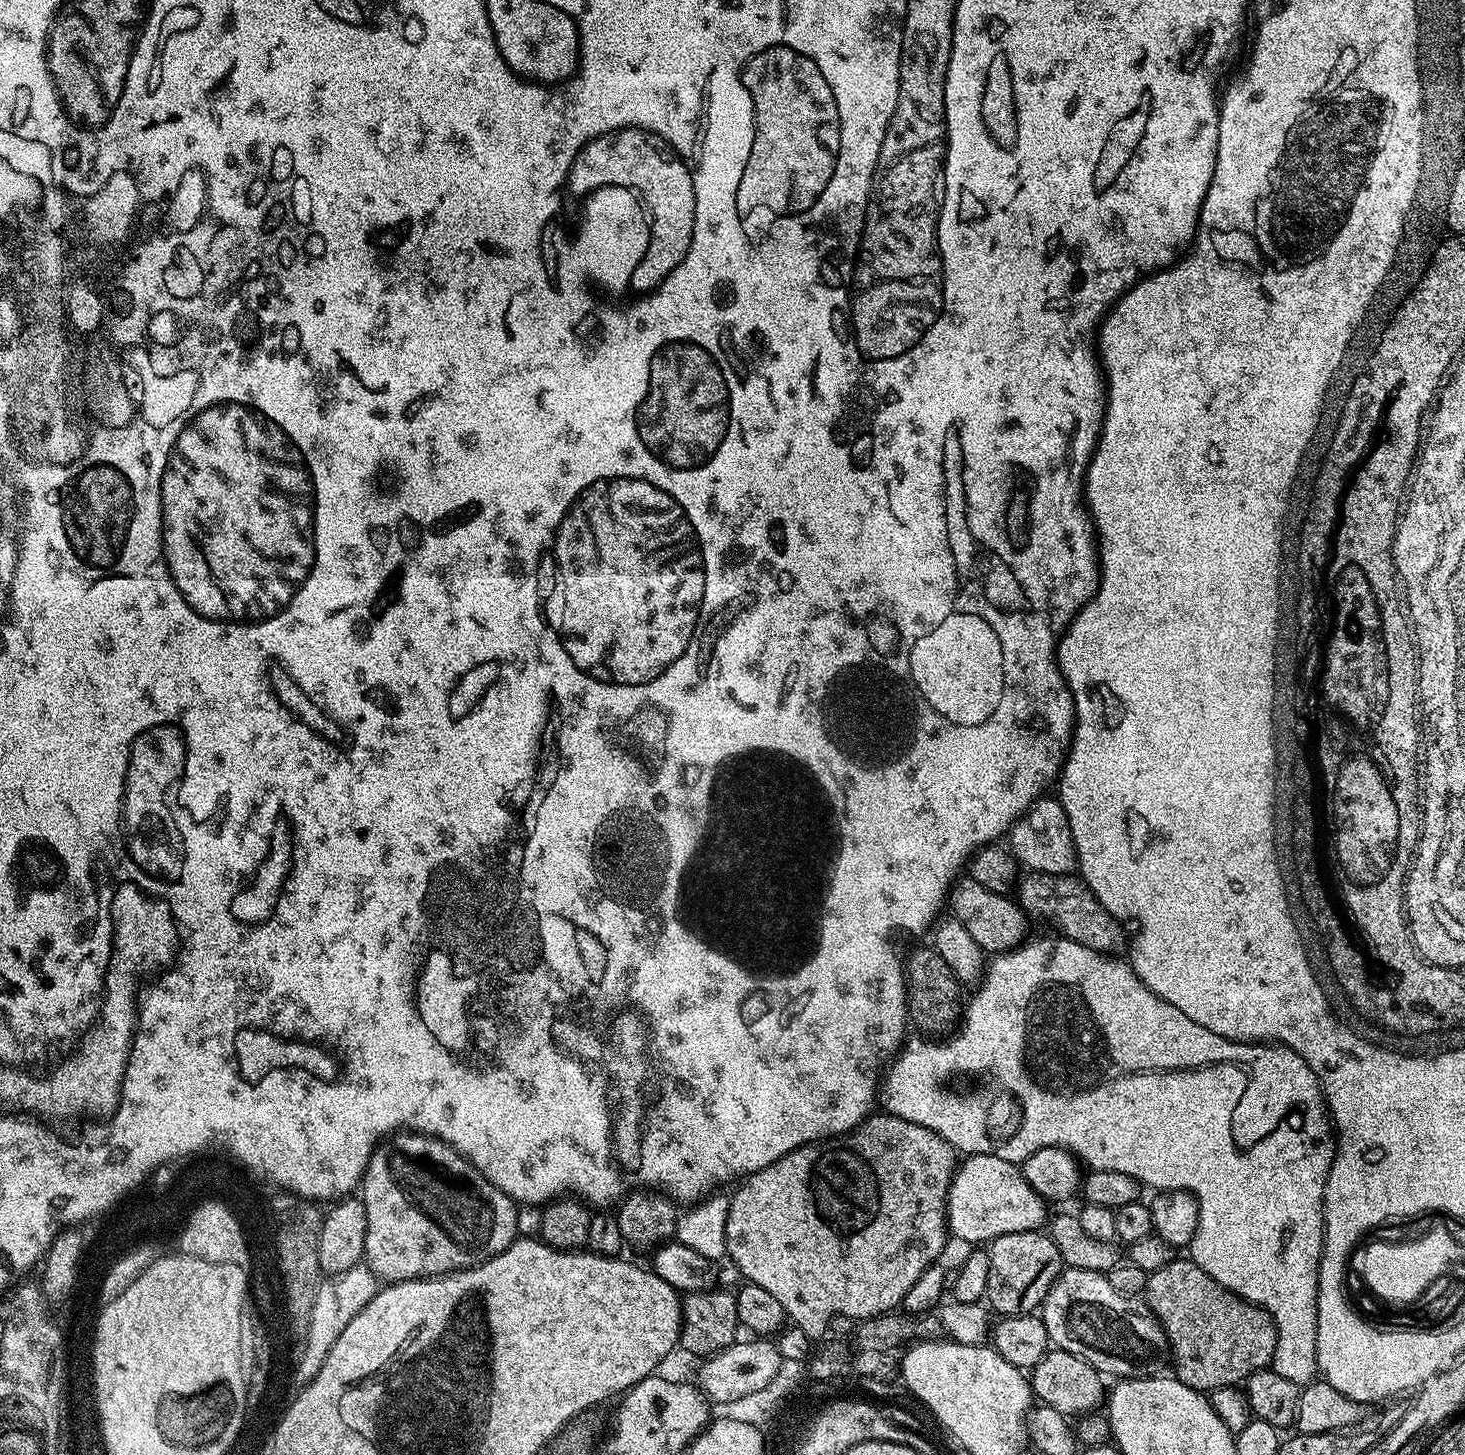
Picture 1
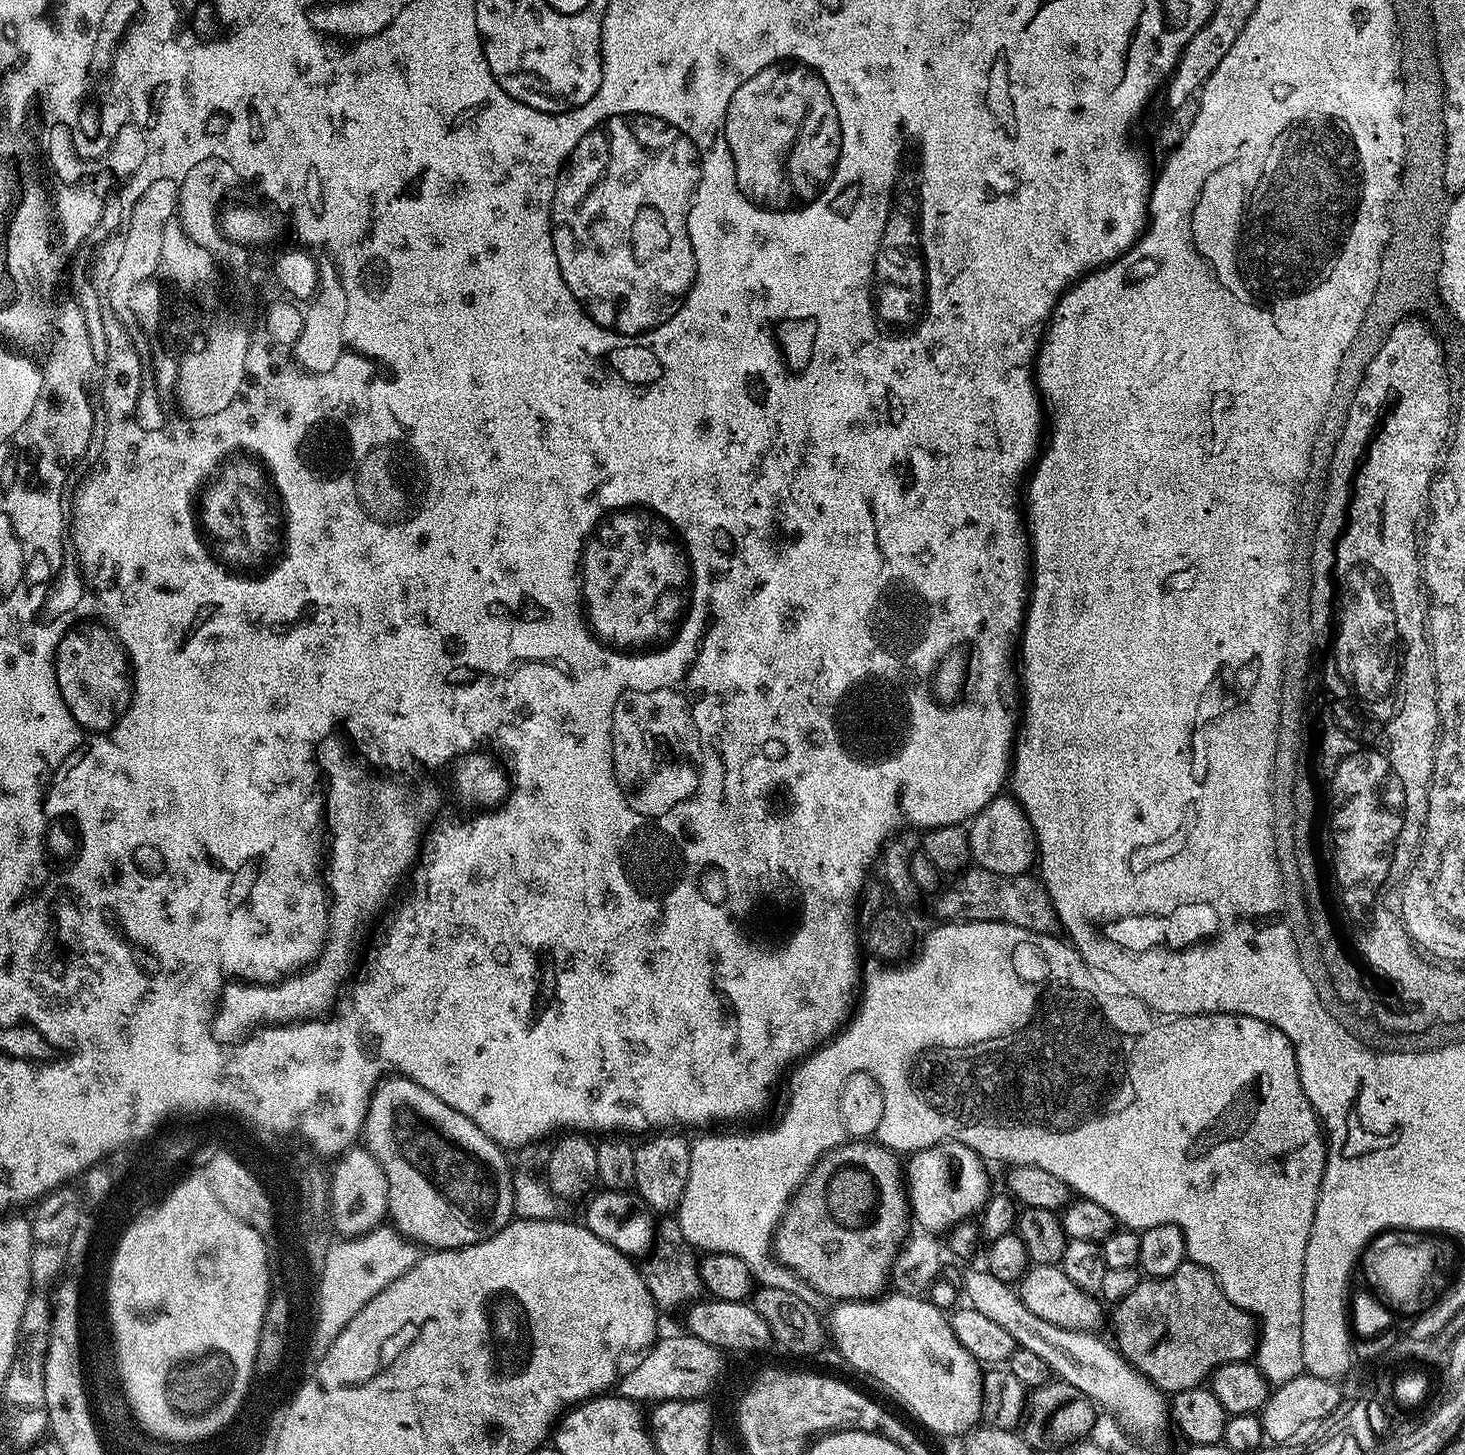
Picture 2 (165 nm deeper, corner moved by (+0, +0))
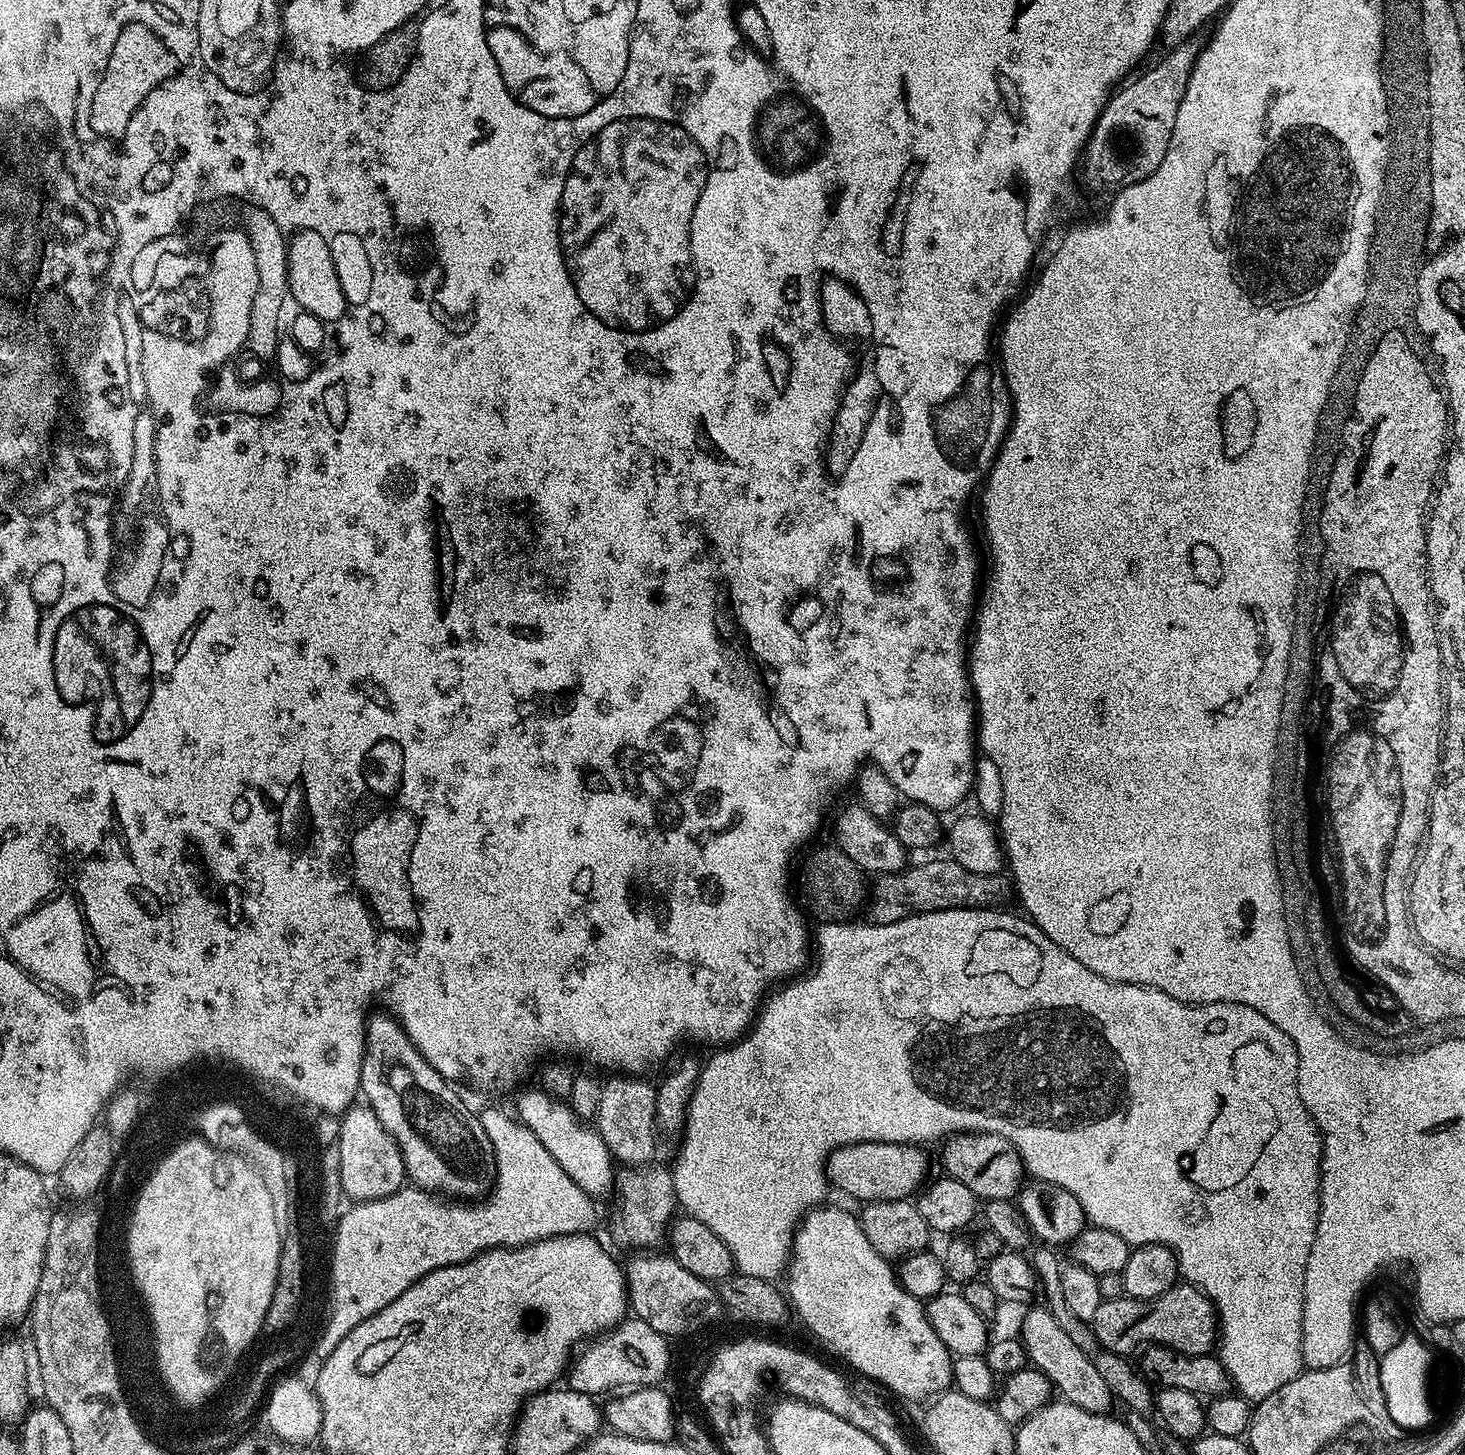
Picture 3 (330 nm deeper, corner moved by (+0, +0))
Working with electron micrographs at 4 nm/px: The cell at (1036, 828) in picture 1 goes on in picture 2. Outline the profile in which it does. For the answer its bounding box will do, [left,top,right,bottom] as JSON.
[968,794,1036,876]

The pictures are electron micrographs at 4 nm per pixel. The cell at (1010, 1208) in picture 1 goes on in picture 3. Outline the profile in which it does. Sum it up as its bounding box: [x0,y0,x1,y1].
[828,1144,928,1202]

